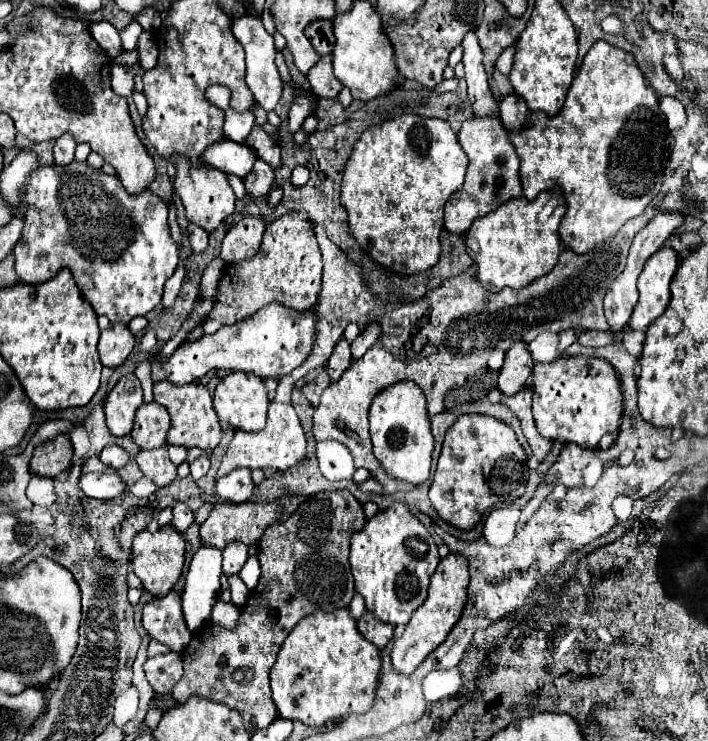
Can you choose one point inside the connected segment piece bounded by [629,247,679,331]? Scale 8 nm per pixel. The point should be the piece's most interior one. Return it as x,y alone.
653,284

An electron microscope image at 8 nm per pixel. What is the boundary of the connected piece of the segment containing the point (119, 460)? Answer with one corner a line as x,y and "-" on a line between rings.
107,445
101,453
99,453
99,459
103,461
103,465
107,465
109,469
121,469
127,461
129,461
129,455
125,449
117,447
117,445

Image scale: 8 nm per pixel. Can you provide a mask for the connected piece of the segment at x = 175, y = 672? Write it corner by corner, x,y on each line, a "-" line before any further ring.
165,653
165,655
155,655
149,657
143,665
147,681
151,683
151,687
161,693
167,695
171,693
173,685
183,677
183,661
179,653

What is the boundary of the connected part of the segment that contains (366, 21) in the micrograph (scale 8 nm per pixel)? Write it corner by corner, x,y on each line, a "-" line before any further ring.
355,1
353,9
345,15
337,15
333,21
337,37
333,49
333,71
335,77
351,89
355,99
371,101
379,95
389,95
401,81
401,73
395,63
395,53
389,37
383,33
381,17
369,5
369,1

